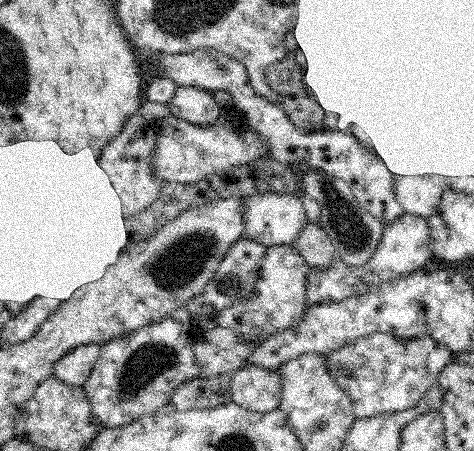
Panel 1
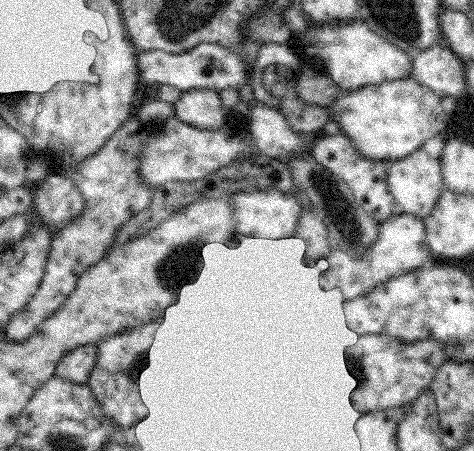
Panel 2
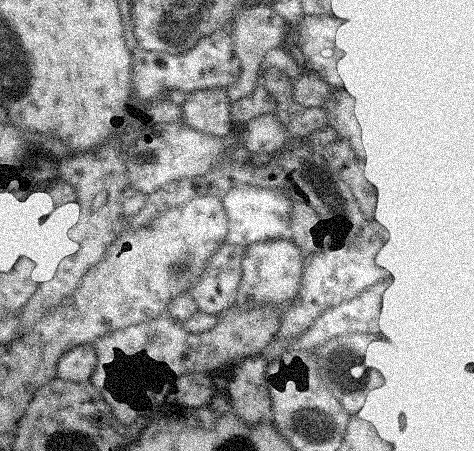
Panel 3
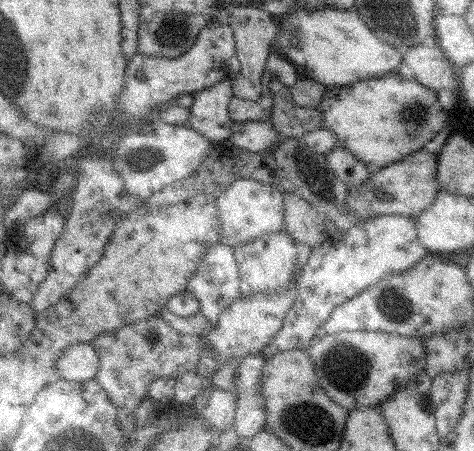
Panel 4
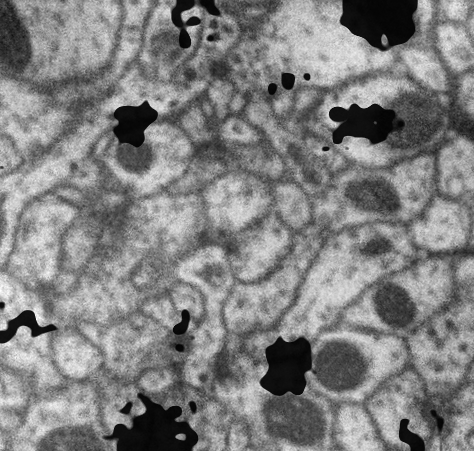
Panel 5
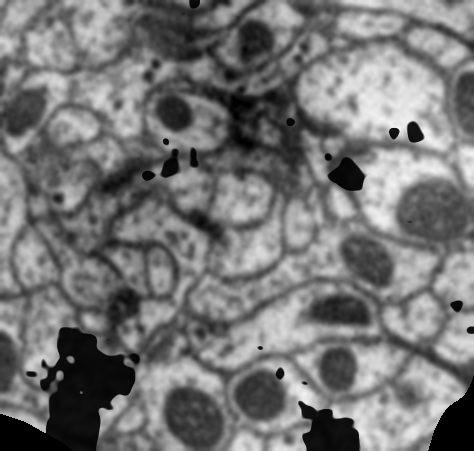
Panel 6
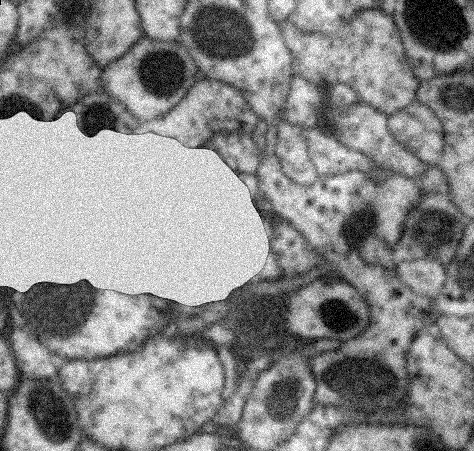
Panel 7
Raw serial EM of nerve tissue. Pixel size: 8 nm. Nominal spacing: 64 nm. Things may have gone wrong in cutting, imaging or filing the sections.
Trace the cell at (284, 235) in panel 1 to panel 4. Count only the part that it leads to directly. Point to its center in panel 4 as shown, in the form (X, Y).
(250, 209)

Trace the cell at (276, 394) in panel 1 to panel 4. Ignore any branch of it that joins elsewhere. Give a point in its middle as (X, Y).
(251, 418)

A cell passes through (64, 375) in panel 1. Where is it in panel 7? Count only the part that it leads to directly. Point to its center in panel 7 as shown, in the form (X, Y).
(418, 132)

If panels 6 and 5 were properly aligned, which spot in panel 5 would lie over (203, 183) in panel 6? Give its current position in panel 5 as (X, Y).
(187, 204)

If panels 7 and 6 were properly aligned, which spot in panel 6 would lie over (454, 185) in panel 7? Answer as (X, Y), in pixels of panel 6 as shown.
(18, 197)

